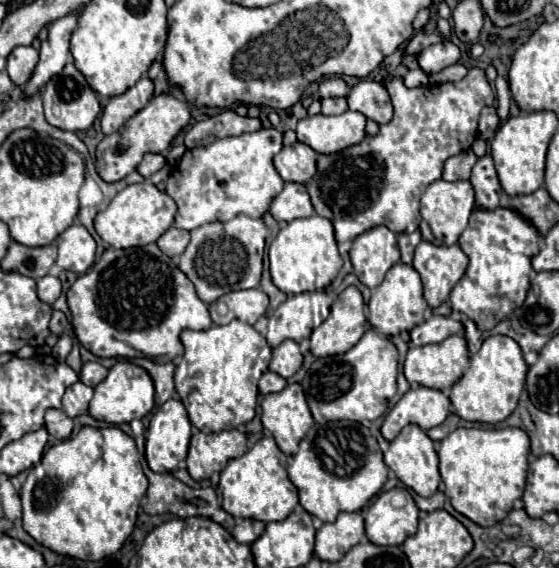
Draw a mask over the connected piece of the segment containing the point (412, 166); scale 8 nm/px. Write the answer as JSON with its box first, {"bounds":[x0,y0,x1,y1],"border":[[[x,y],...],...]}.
{"bounds":[307,68,495,244],"border":[[[471,68],[469,74],[457,84],[447,82],[423,88],[405,88],[401,78],[393,78],[387,84],[387,92],[395,108],[393,120],[387,126],[381,126],[377,136],[365,136],[365,140],[357,146],[351,146],[339,154],[319,156],[317,176],[307,182],[307,190],[311,194],[311,204],[315,212],[331,220],[339,244],[355,240],[361,232],[375,226],[387,226],[395,234],[415,232],[421,222],[419,196],[429,184],[441,178],[443,162],[449,156],[455,156],[473,144],[473,140],[477,138],[477,120],[481,108],[495,102],[495,94],[487,82],[485,70],[481,68]]]}

